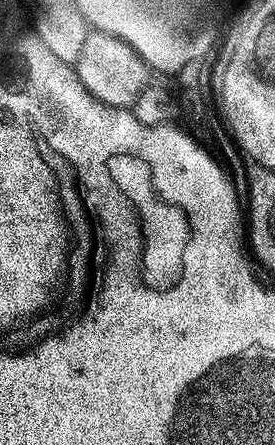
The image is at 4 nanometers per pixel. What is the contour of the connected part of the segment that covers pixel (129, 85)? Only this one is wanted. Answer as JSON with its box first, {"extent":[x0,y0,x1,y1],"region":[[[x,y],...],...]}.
{"extent":[75,32,151,108],"region":[[[91,32],[83,40],[79,60],[75,64],[77,79],[92,98],[105,106],[131,108],[142,92],[151,85],[149,65],[128,44],[106,34]]]}

